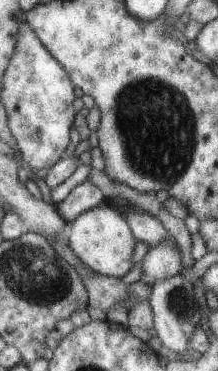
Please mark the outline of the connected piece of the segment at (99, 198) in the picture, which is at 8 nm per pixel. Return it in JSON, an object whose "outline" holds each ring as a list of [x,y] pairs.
{"outline":[[[86,179],[82,184],[73,188],[65,200],[62,200],[54,207],[61,215],[61,218],[70,224],[86,210],[104,203],[107,203],[107,199],[103,192]]]}

